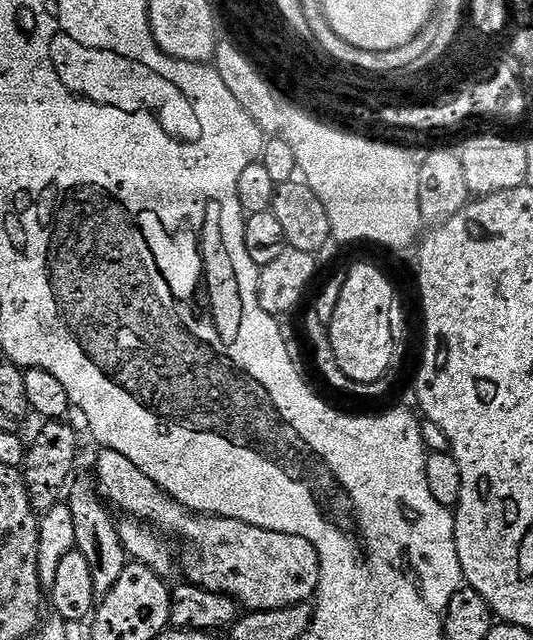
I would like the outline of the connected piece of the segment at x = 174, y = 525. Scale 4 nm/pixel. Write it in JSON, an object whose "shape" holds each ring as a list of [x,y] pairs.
{"shape":[[[101,448],[96,452],[95,480],[102,495],[114,507],[117,505],[119,509],[125,510],[121,512],[128,517],[148,522],[174,539],[177,537],[189,542],[189,551],[185,554],[185,574],[192,585],[231,596],[249,612],[294,606],[299,602],[309,602],[316,595],[317,586],[321,583],[321,561],[315,548],[307,540],[299,536],[287,536],[283,532],[271,532],[267,528],[255,528],[251,524],[243,524],[243,520],[218,518],[216,514],[195,514],[166,494],[163,488],[159,488],[159,484],[155,484],[155,480],[151,480],[147,472],[139,472],[139,468],[135,468],[135,464],[131,464],[131,460],[123,456],[123,452],[115,448]]]}

